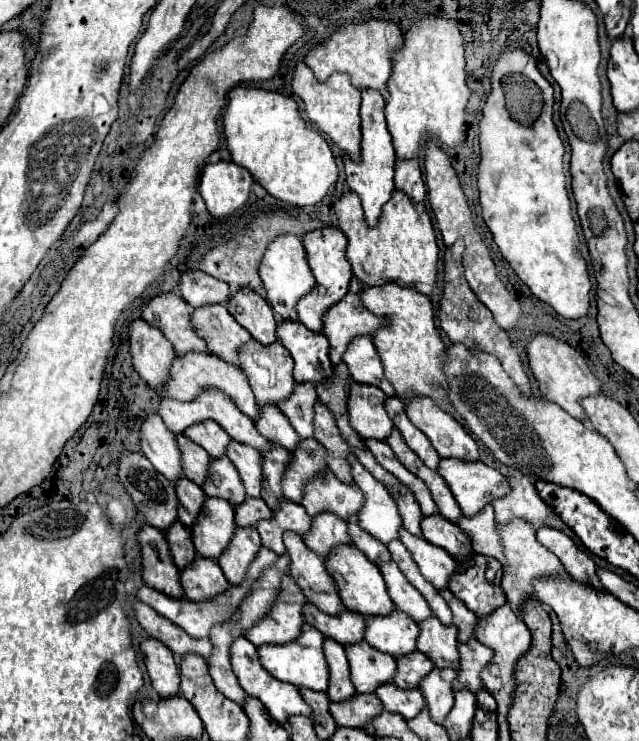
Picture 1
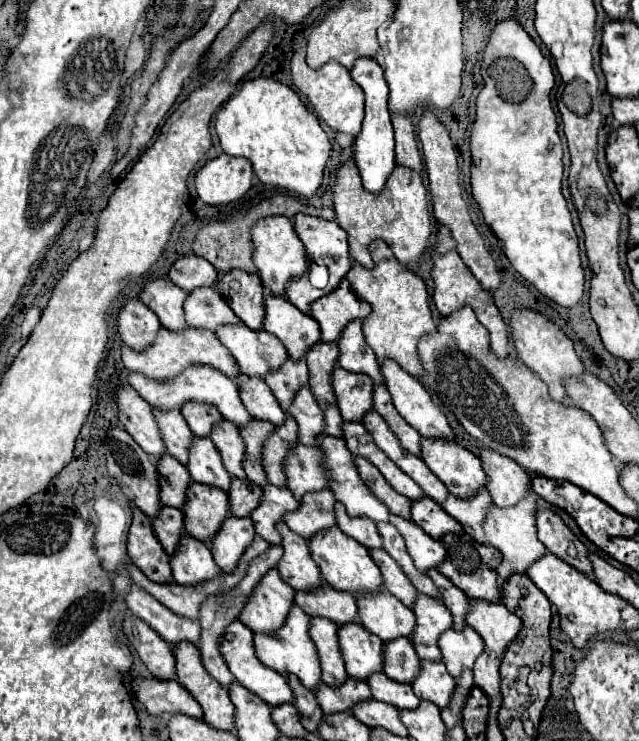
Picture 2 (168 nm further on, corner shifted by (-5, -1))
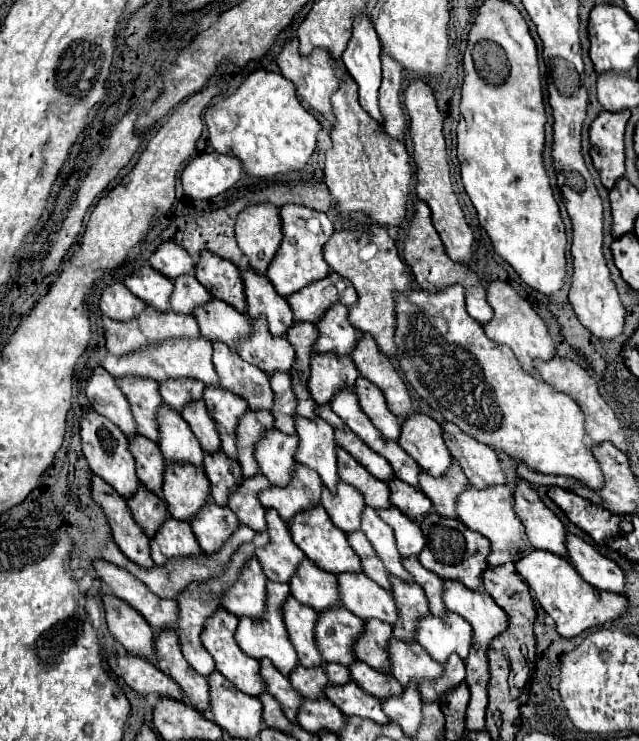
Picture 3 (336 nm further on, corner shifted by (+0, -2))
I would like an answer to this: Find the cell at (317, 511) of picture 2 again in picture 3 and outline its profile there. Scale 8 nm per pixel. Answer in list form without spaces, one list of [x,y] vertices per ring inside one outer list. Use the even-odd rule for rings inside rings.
[[[297,463],[287,487],[269,487],[261,491],[257,499],[263,507],[275,507],[279,517],[289,523],[295,513],[319,503],[321,485],[323,483],[313,469]]]

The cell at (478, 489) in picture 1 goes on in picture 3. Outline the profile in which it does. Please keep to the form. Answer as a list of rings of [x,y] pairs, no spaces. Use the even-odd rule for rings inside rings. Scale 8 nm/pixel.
[[[411,413],[401,423],[401,435],[397,443],[419,463],[421,469],[433,477],[441,477],[453,461],[441,433],[441,425],[429,415]]]

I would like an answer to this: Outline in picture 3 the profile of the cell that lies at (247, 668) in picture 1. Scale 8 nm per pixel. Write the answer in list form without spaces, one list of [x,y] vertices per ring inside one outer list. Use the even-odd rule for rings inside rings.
[[[219,607],[211,617],[207,617],[205,621],[205,627],[203,627],[203,633],[201,633],[201,643],[203,647],[211,653],[211,657],[215,659],[215,667],[217,671],[221,671],[237,689],[241,689],[243,693],[251,693],[251,695],[259,695],[265,691],[265,685],[259,677],[259,661],[245,655],[237,641],[235,641],[235,629],[237,629],[237,623],[239,619],[231,613],[227,613],[227,609]]]

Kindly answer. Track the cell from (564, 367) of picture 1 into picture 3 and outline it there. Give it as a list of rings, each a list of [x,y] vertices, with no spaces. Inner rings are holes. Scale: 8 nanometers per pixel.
[[[491,281],[487,285],[487,301],[493,307],[493,319],[489,323],[483,325],[485,333],[489,339],[509,345],[517,357],[517,361],[521,363],[521,367],[535,375],[535,367],[533,367],[533,359],[551,359],[555,355],[555,345],[553,339],[543,323],[543,319],[533,311],[533,307],[507,283],[503,281]]]

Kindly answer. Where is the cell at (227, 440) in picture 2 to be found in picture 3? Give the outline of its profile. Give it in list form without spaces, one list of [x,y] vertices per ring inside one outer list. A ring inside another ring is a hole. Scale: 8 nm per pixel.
[[[189,401],[183,411],[181,411],[183,419],[187,421],[187,425],[191,427],[193,435],[199,439],[199,443],[203,445],[203,449],[207,453],[215,453],[221,449],[219,445],[219,435],[215,431],[215,423],[211,421],[211,415],[207,413],[203,401]]]

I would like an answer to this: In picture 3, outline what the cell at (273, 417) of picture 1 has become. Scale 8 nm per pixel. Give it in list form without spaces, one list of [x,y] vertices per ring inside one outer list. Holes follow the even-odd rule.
[[[213,341],[211,361],[223,389],[243,397],[251,409],[271,409],[273,393],[267,373],[243,361],[223,341]]]

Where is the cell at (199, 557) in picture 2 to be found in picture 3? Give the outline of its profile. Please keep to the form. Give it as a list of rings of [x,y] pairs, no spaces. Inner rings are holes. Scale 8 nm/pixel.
[[[173,517],[165,519],[165,523],[157,529],[157,533],[149,539],[151,541],[151,559],[155,565],[165,565],[173,557],[185,555],[199,555],[199,543],[191,531],[187,521],[177,521]]]

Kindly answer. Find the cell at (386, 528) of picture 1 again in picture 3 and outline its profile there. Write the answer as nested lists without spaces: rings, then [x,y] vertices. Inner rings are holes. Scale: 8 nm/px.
[[[295,417],[295,431],[299,445],[295,451],[295,461],[303,463],[319,473],[323,483],[329,489],[335,489],[339,483],[337,475],[337,457],[335,457],[335,437],[327,421]]]

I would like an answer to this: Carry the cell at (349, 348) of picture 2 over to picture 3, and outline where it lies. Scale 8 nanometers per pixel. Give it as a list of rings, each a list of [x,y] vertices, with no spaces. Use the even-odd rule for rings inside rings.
[[[331,305],[315,325],[319,331],[319,337],[315,339],[313,351],[325,353],[335,351],[339,355],[349,355],[353,345],[357,343],[357,331],[347,319],[347,307],[345,305]]]

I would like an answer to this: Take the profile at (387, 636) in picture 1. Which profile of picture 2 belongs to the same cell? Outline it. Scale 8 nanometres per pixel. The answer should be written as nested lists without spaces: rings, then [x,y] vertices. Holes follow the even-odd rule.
[[[388,590],[380,596],[368,596],[368,600],[356,600],[360,608],[360,624],[374,632],[382,642],[392,642],[396,638],[410,638],[416,628],[416,616]]]

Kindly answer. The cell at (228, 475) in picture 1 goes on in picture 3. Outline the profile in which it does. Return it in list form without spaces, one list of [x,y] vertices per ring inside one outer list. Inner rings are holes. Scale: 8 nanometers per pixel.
[[[163,403],[157,409],[157,423],[159,423],[157,445],[167,461],[185,461],[197,467],[203,465],[203,449],[197,437],[191,433],[189,425],[177,411]]]

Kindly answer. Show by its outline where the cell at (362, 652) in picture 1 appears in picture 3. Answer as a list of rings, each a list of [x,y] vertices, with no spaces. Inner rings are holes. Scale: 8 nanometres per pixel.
[[[341,605],[319,613],[315,625],[315,643],[323,655],[323,661],[351,665],[355,661],[353,643],[361,631],[363,619]]]

